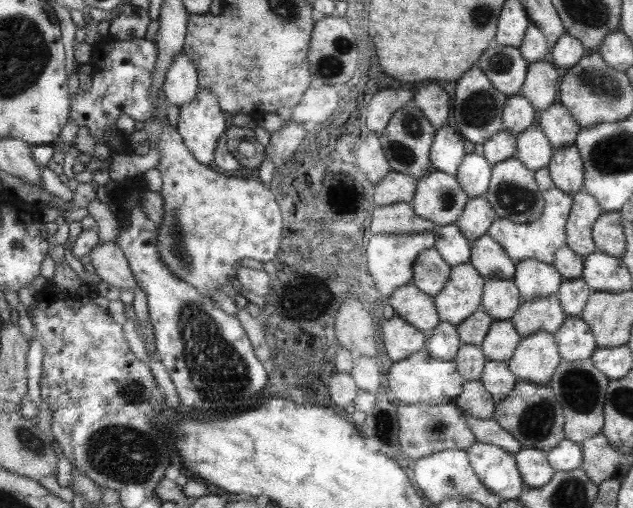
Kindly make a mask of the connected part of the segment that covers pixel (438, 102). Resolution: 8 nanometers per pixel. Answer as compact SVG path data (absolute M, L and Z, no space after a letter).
M438 85L420 87L420 91L414 95L414 101L437 130L448 121L450 97L442 87L438 87Z

